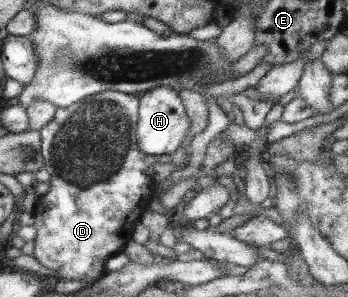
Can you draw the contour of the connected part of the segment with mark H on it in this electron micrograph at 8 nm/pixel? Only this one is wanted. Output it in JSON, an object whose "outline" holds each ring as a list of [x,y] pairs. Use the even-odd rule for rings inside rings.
{"outline":[[[157,87],[146,91],[138,99],[138,117],[134,130],[134,141],[137,150],[147,156],[171,154],[177,150],[183,138],[189,132],[189,119],[185,116],[184,106],[178,92],[170,87]]]}

